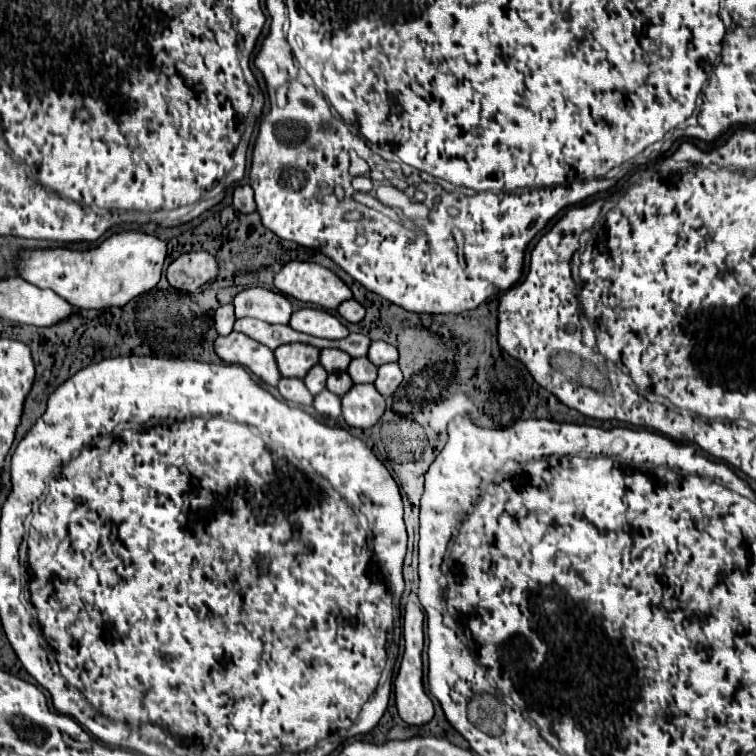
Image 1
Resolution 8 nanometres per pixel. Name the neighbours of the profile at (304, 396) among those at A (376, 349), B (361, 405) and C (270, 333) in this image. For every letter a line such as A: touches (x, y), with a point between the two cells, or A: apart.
A: apart
B: apart
C: apart

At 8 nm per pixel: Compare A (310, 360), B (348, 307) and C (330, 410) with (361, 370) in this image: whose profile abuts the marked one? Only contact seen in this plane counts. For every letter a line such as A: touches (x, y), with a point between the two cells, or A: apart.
A: apart
B: apart
C: apart

